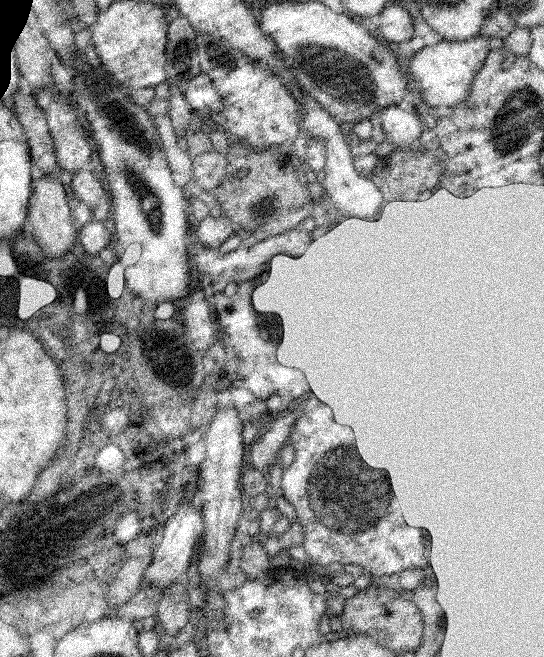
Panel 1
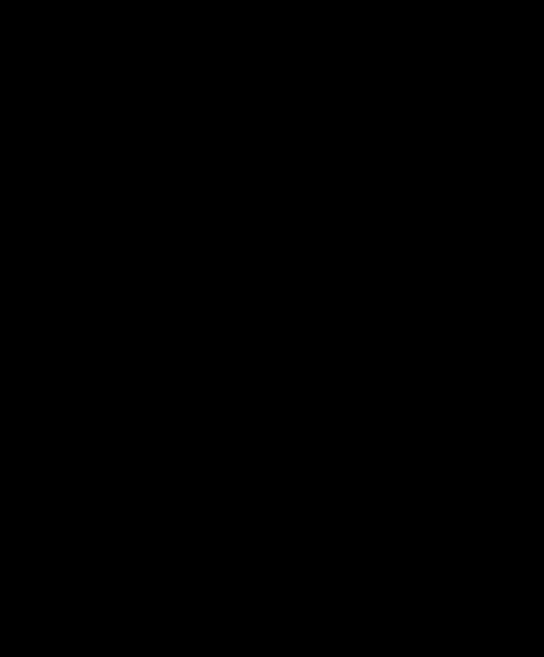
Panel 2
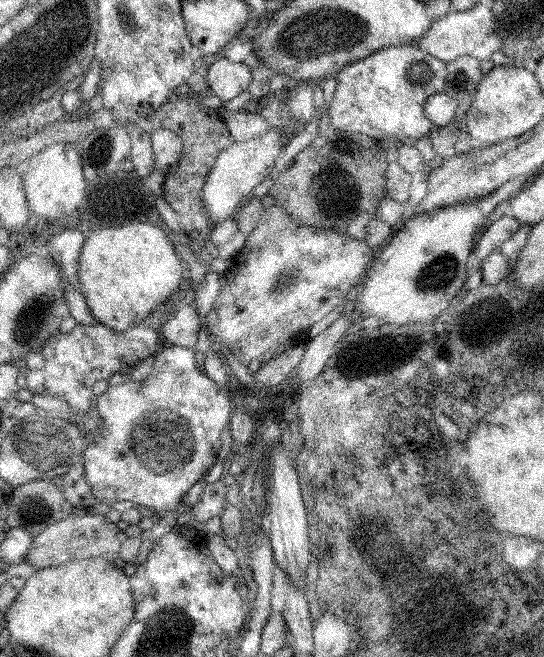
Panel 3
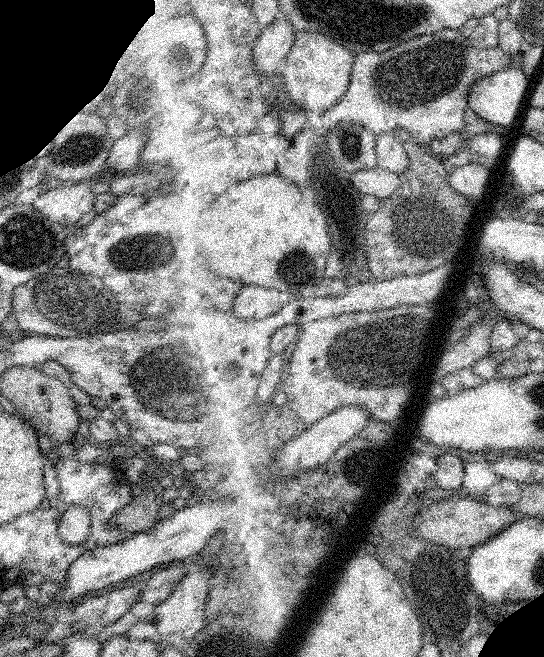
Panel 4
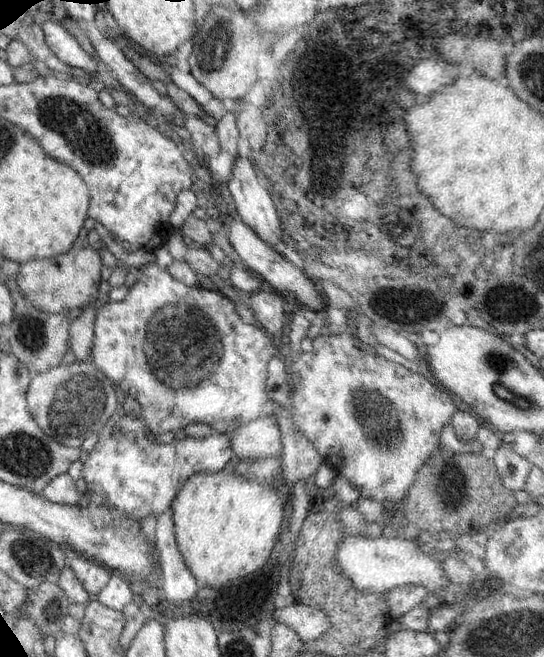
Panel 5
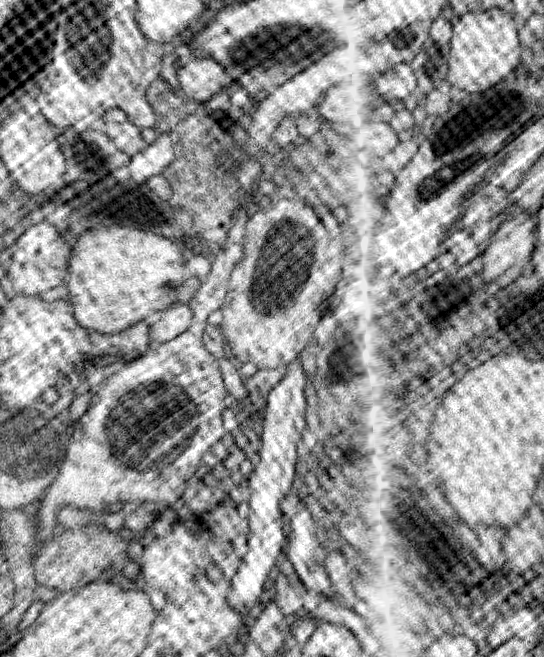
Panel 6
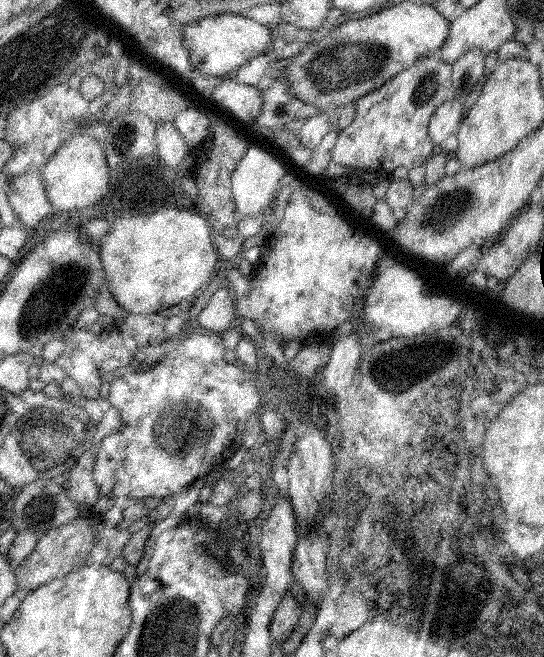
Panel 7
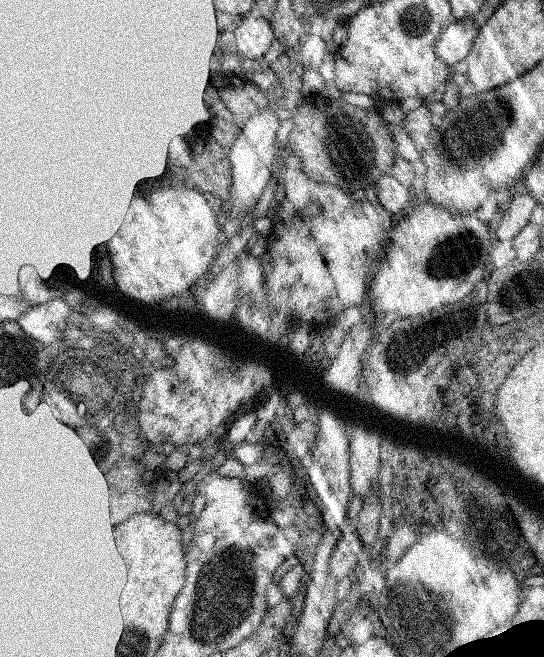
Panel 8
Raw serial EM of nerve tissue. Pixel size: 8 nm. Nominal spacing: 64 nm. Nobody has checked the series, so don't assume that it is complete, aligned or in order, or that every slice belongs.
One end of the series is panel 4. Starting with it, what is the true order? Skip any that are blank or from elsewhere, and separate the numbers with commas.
4, 6, 1, 5, 3, 7, 8

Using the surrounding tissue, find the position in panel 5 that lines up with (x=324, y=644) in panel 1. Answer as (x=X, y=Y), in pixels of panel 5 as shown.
(x=88, y=213)

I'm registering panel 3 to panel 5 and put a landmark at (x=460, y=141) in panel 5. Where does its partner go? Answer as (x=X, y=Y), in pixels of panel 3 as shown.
(x=507, y=493)

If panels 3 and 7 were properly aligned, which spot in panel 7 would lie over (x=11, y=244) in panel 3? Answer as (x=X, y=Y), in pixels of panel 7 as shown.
(x=31, y=231)

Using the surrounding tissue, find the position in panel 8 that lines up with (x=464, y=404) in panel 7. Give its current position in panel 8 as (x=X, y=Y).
(x=473, y=367)

